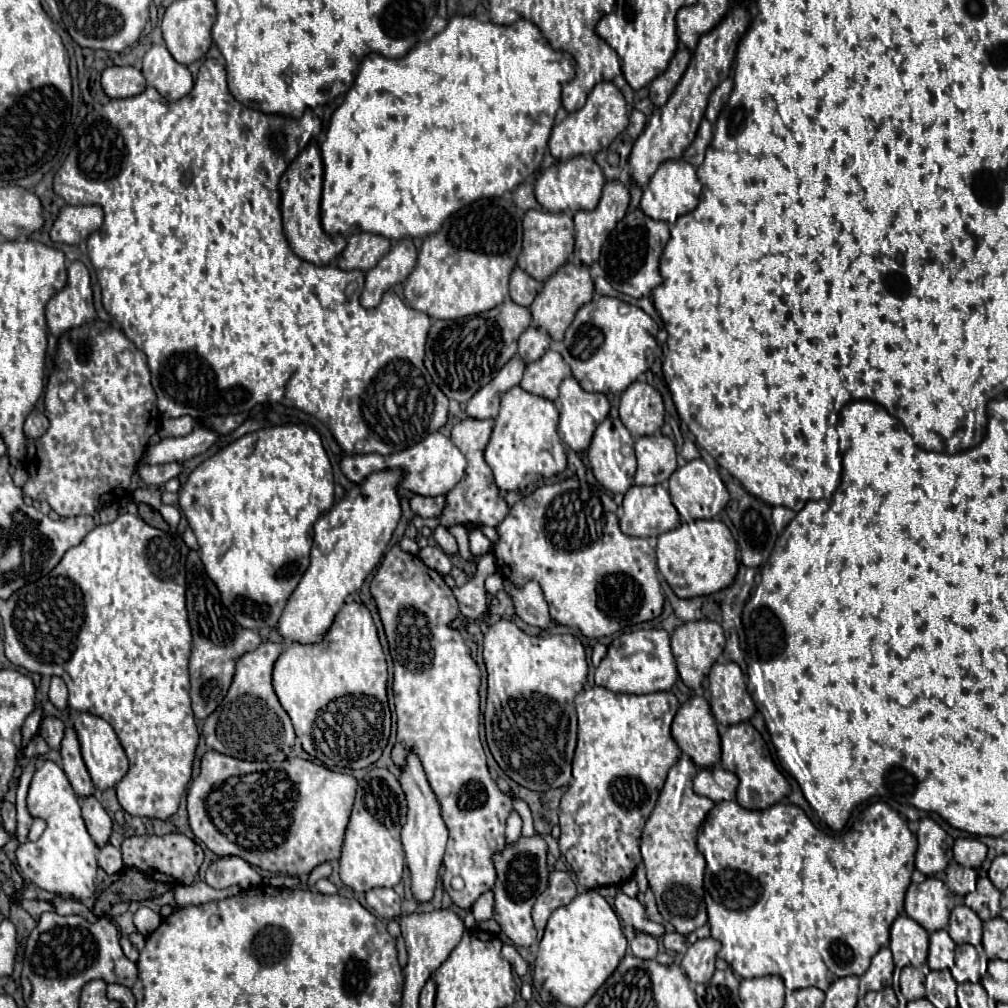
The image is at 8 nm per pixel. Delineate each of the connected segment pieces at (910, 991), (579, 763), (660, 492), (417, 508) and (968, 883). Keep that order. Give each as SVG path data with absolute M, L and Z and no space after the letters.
M907 965L901 971L901 993L905 995L907 1001L925 997L925 973L923 973L923 969Z
M591 687L587 691L581 691L575 697L575 705L577 705L577 715L579 715L579 741L577 741L577 749L575 749L575 757L573 757L573 779L567 787L567 791L561 797L561 805L559 805L559 825L561 825L561 837L559 837L559 849L565 855L567 863L571 865L571 869L575 871L579 883L587 889L593 889L597 885L621 885L627 879L633 877L635 867L641 863L641 853L639 853L639 839L641 839L641 831L645 821L649 819L655 801L659 797L659 791L667 779L667 771L669 767L679 759L681 749L679 745L673 741L671 737L671 721L677 713L677 697L671 691L659 691L659 693L649 693L649 695L621 695L621 693L613 693L605 687Z
M633 485L623 499L621 531L633 537L657 537L681 525L677 509L673 509L669 491L663 485Z
M415 495L411 499L411 509L415 513L419 513L421 517L441 517L443 509L445 509L445 497L419 497Z
M951 863L947 867L947 881L945 885L949 889L953 889L953 893L957 895L967 895L975 889L975 881L977 881L977 873L971 867L961 867L957 863Z

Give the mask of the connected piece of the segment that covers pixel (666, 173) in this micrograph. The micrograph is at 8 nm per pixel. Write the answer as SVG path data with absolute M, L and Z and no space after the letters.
M683 159L665 161L657 169L657 173L651 177L649 185L643 189L641 211L655 221L665 221L667 225L673 225L677 221L677 217L681 217L681 215L685 215L697 207L699 195L701 195L701 183L697 179L695 167Z

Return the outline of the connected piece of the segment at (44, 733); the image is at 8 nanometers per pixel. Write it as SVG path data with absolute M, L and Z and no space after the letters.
M47 717L41 727L39 727L39 733L41 737L49 743L51 749L59 751L61 749L61 741L65 737L65 723L61 719L55 719L55 717Z

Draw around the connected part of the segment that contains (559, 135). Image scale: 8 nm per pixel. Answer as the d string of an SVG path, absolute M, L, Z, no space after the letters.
M611 81L597 83L589 93L587 103L579 111L569 113L561 123L553 127L549 137L549 151L555 159L569 159L589 153L595 155L597 151L609 147L611 141L627 127L627 123L629 123L629 115L623 93Z

